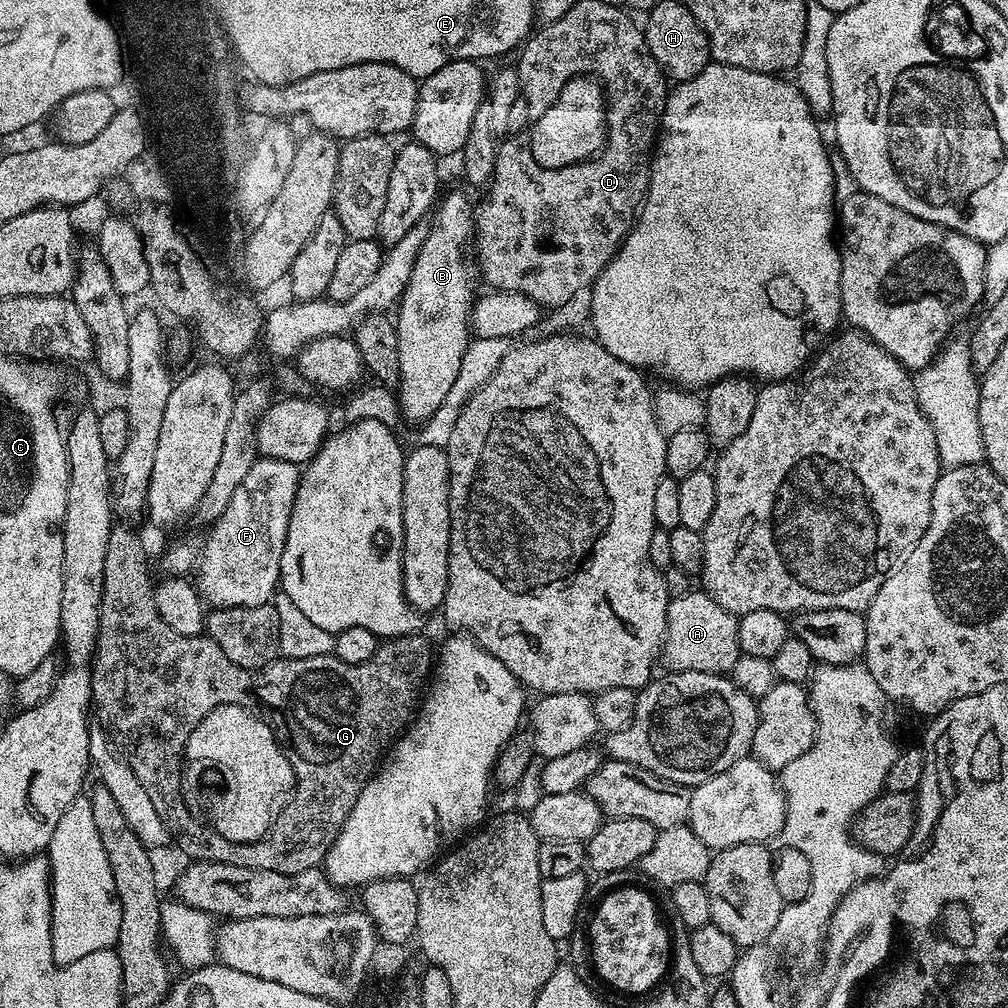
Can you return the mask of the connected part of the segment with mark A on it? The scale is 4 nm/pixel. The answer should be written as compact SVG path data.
M703 590L674 596L668 602L668 635L664 638L662 664L668 672L731 673L741 656L738 619Z

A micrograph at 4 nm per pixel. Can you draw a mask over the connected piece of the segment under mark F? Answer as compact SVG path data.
M257 458L242 486L234 490L230 506L207 529L208 537L199 549L194 583L205 605L212 608L262 606L278 591L282 550L296 491L300 485L301 465L278 458Z

